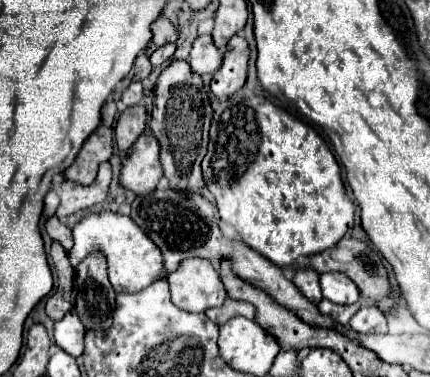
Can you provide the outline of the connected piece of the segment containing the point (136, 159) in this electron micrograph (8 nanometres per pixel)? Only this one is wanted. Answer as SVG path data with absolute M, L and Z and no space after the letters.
M145 132L125 152L119 184L125 190L131 190L135 196L143 196L151 194L161 178L163 168L159 162L159 142L151 132Z

